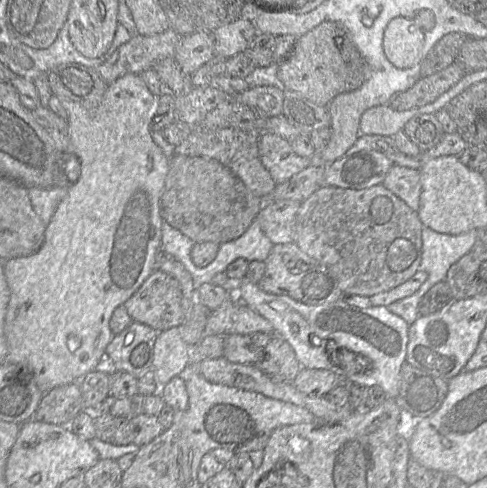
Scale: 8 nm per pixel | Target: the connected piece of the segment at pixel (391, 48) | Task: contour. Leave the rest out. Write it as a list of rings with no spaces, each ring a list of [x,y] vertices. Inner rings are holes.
[[[395,17],[384,31],[385,56],[398,69],[411,68],[420,62],[424,38],[424,33],[413,19]]]

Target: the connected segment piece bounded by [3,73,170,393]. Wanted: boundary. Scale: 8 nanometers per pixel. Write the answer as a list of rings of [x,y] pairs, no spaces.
[[[126,73],[109,83],[99,105],[86,109],[78,102],[67,97],[58,97],[62,107],[67,112],[68,136],[70,152],[77,155],[80,162],[80,172],[77,180],[68,188],[66,196],[58,204],[49,224],[45,228],[44,241],[33,255],[4,260],[4,274],[10,290],[10,299],[4,320],[4,334],[7,341],[8,353],[6,362],[27,369],[37,387],[47,393],[50,390],[79,382],[86,374],[105,366],[105,351],[113,338],[109,320],[113,311],[123,305],[156,270],[157,256],[161,251],[160,198],[169,171],[169,160],[163,151],[155,144],[151,136],[150,120],[157,97],[151,93],[139,74]]]

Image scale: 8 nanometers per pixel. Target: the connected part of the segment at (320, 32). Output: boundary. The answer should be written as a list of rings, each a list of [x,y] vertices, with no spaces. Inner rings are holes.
[[[323,21],[298,37],[294,49],[278,68],[278,78],[284,90],[297,92],[323,107],[328,107],[337,95],[358,89],[369,77],[369,63],[350,32],[335,21]]]

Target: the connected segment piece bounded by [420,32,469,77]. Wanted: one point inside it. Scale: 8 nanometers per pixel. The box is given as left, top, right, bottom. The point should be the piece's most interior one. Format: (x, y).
(444, 53)

